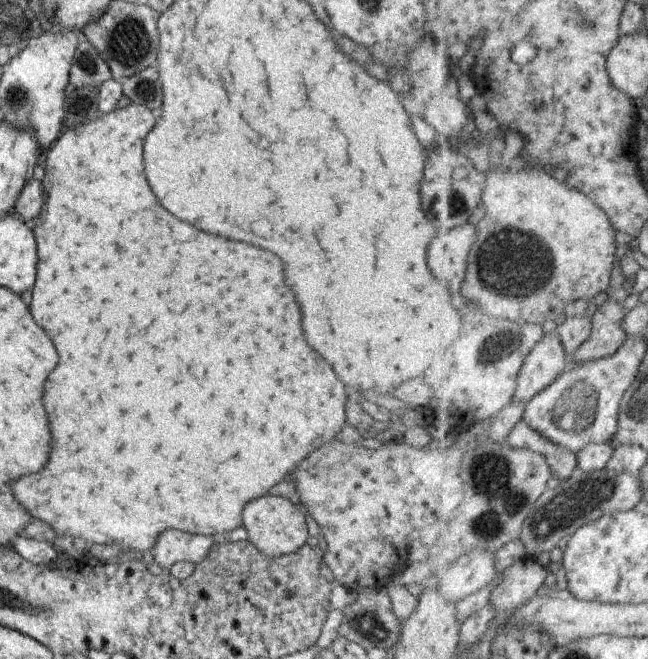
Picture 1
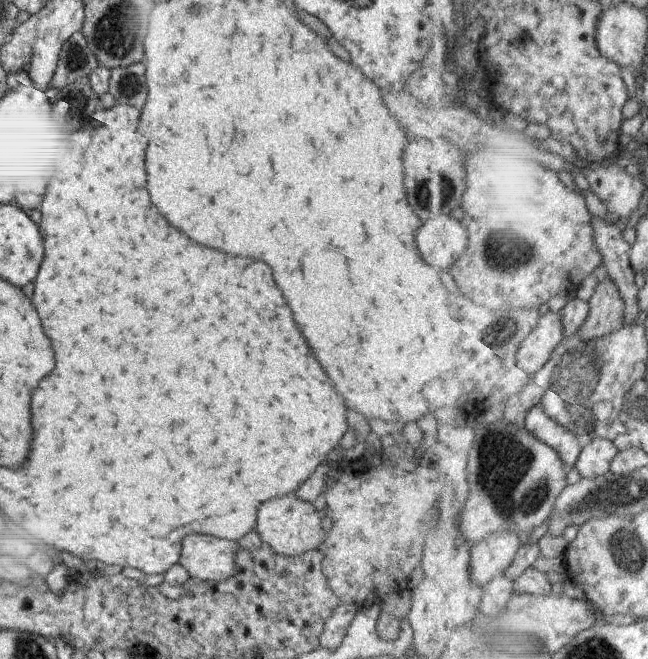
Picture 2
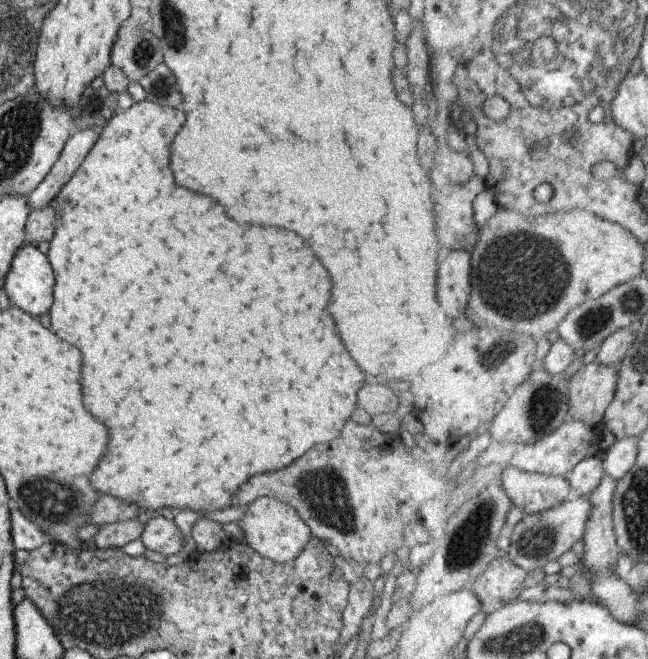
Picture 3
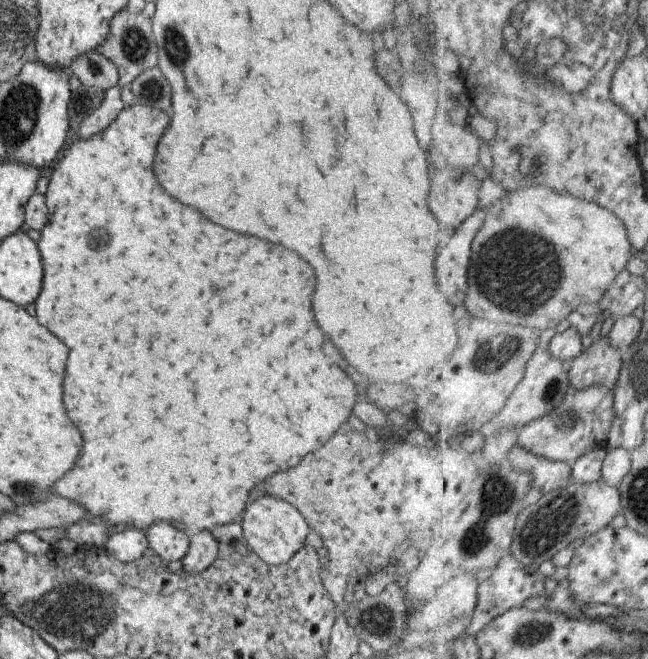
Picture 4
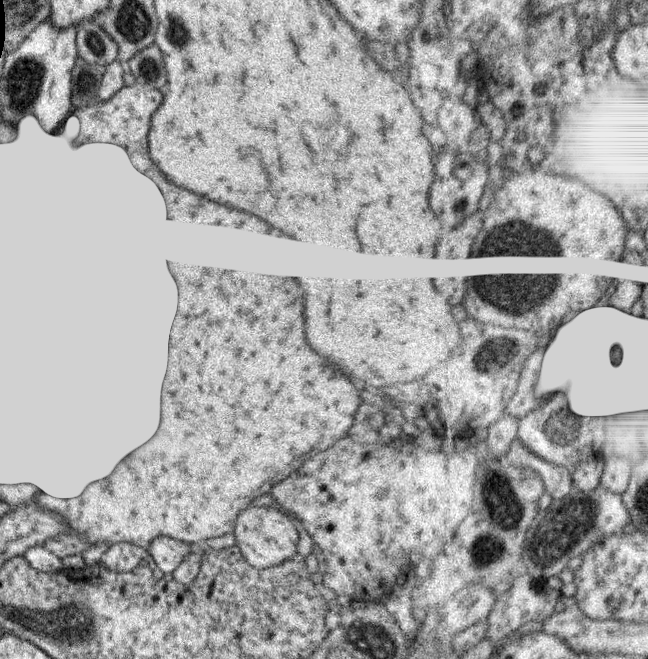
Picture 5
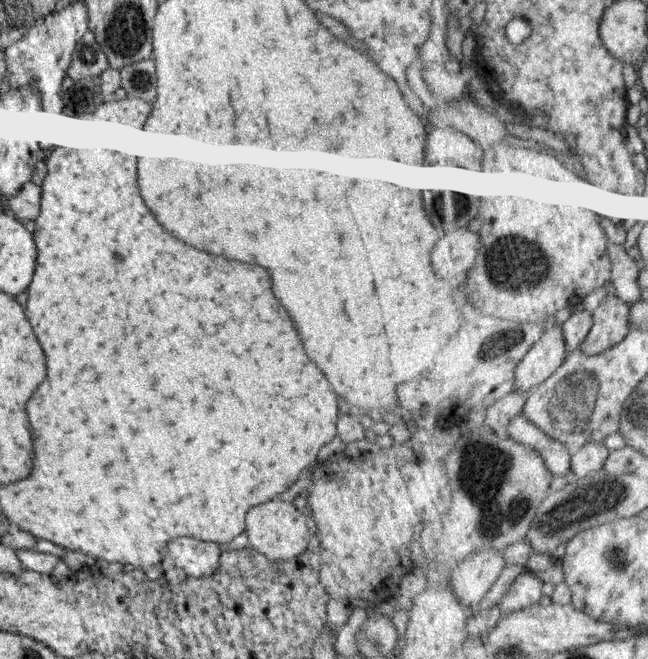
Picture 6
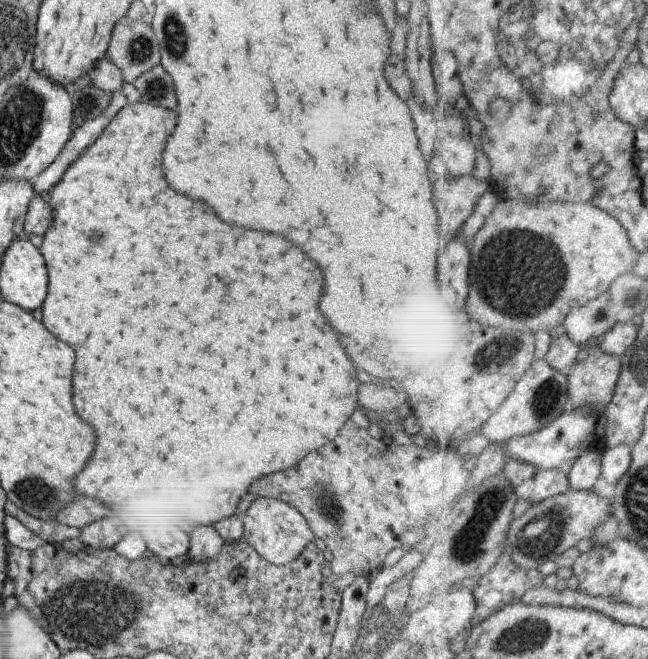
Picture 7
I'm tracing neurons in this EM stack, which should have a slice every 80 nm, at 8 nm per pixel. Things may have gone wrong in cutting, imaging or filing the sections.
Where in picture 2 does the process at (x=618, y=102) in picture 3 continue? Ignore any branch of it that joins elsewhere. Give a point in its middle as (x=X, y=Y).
(x=623, y=34)

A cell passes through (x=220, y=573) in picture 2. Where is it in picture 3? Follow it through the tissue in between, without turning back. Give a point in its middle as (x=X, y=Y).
(x=160, y=535)

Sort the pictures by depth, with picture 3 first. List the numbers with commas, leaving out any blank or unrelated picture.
3, 7, 4, 5, 1, 6, 2

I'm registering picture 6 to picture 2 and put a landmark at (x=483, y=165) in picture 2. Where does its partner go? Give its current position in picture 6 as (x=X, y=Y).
(x=492, y=152)

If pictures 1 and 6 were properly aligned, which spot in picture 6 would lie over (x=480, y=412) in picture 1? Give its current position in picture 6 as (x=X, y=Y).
(x=471, y=414)

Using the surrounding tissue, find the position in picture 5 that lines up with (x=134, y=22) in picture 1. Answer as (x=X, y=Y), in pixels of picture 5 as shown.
(x=136, y=0)

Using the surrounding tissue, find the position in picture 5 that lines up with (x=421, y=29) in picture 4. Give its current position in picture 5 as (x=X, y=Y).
(x=433, y=24)

